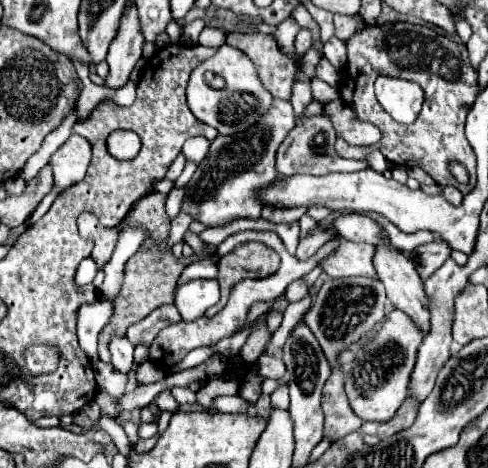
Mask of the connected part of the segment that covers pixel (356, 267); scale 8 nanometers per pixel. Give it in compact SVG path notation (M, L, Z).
M339 234L333 238L339 240L339 248L325 256L319 266L331 278L345 278L345 276L371 276L377 278L373 268L373 246L371 244L357 244Z

